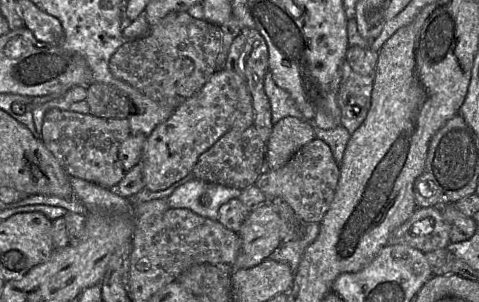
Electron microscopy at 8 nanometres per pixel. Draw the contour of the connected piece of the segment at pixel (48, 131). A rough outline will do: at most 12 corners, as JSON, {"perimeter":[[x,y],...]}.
{"perimeter":[[50,109],[41,140],[69,177],[115,189],[127,119]]}

